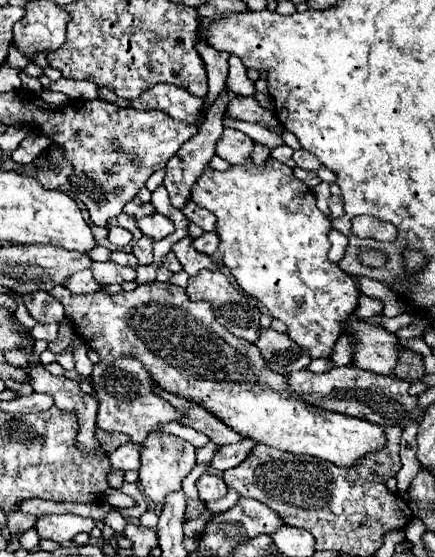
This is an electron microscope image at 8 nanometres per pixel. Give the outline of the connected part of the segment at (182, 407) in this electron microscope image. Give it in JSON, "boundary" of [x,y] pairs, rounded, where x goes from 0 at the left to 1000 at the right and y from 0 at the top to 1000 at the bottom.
{"boundary":[[[377,702],[377,716],[386,716],[386,724],[395,724],[395,731],[405,731],[405,738],[423,738],[423,752],[414,752],[414,759],[423,767],[441,767],[441,770],[469,777],[497,799],[524,799],[524,795],[543,795],[543,792],[561,788],[552,777],[543,777],[529,767],[520,767],[515,759],[506,759],[506,752],[497,752],[464,731],[432,724],[428,716],[382,706],[382,702]]]}

